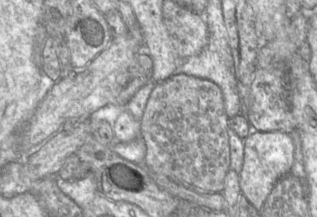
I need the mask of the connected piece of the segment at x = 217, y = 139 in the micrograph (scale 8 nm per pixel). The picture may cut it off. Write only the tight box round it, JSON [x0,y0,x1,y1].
[140,74,230,192]

